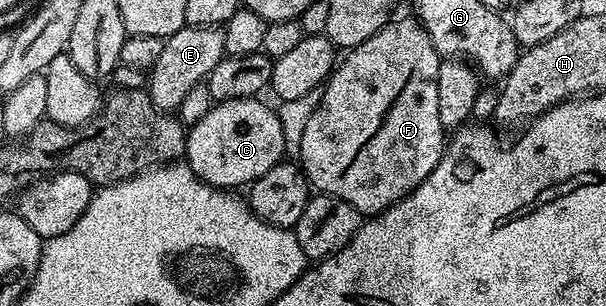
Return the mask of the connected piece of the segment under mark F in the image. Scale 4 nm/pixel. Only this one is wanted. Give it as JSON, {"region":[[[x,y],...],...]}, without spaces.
{"region":[[[415,18],[393,19],[345,56],[332,69],[322,88],[320,105],[306,121],[298,163],[317,193],[342,198],[371,218],[411,194],[442,158],[446,147],[446,129],[438,122],[438,66],[442,58]]]}

